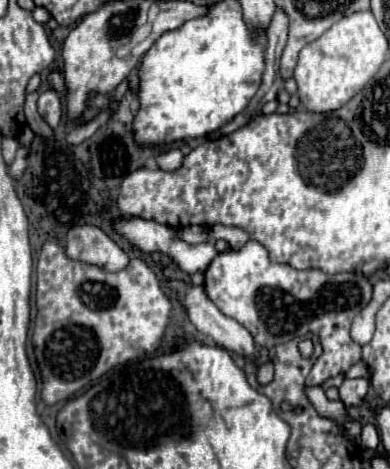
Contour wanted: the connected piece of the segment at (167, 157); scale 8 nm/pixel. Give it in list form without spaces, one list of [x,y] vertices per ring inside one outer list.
[[[177,148],[165,150],[165,152],[161,152],[161,154],[157,156],[157,164],[159,164],[159,168],[163,168],[163,170],[177,170],[177,168],[181,166],[181,162],[183,162],[183,154],[181,154],[181,150],[177,150]]]

